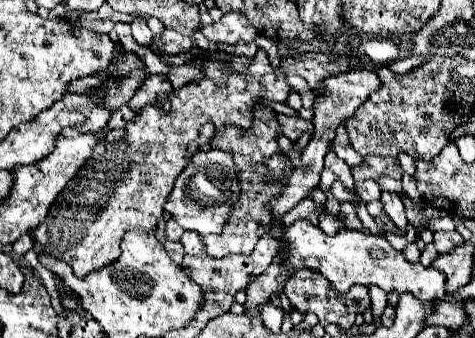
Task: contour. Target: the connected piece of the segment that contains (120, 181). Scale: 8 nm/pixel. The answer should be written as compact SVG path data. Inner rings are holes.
M263 49L255 57L237 57L225 51L201 51L203 59L187 61L199 65L205 77L193 79L181 89L173 89L169 99L169 111L163 109L163 99L153 105L145 105L135 123L129 123L123 131L113 131L105 145L95 147L95 155L85 163L83 171L67 185L67 189L51 207L47 219L35 227L33 241L37 241L45 255L65 261L73 267L77 277L85 277L105 265L111 265L121 255L121 239L127 231L143 229L153 233L159 219L163 217L163 205L167 203L174 183L191 158L187 157L187 147L197 139L199 127L203 123L213 123L215 133L227 125L241 131L251 127L253 109L259 99L285 103L295 91L287 83L287 75L301 75L311 91L323 91L323 81L327 77L363 69L359 55L347 51L341 55L325 51L309 51L297 57L281 57L281 65L273 67ZM149 149L147 159L143 159Z

